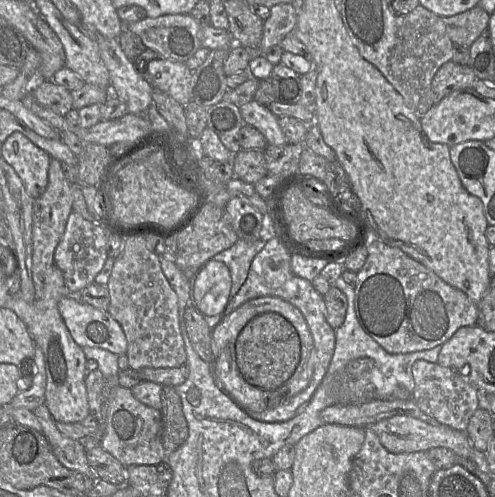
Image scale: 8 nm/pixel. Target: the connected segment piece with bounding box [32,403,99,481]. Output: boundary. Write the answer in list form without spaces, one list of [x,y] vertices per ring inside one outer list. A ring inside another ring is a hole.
[[[45,403],[32,412],[41,423],[42,432],[49,441],[53,453],[59,462],[66,468],[80,472],[97,481],[99,478],[91,469],[86,459],[84,442],[61,434]]]

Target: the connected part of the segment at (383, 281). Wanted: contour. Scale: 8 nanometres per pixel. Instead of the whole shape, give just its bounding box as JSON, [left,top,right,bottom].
[354,240,478,354]

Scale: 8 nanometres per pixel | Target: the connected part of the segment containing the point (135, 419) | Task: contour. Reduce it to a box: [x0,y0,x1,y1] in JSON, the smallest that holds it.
[101,387,166,467]

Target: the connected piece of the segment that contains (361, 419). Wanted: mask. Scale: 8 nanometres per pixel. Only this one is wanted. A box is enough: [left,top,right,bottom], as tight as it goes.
[320,399,440,428]

